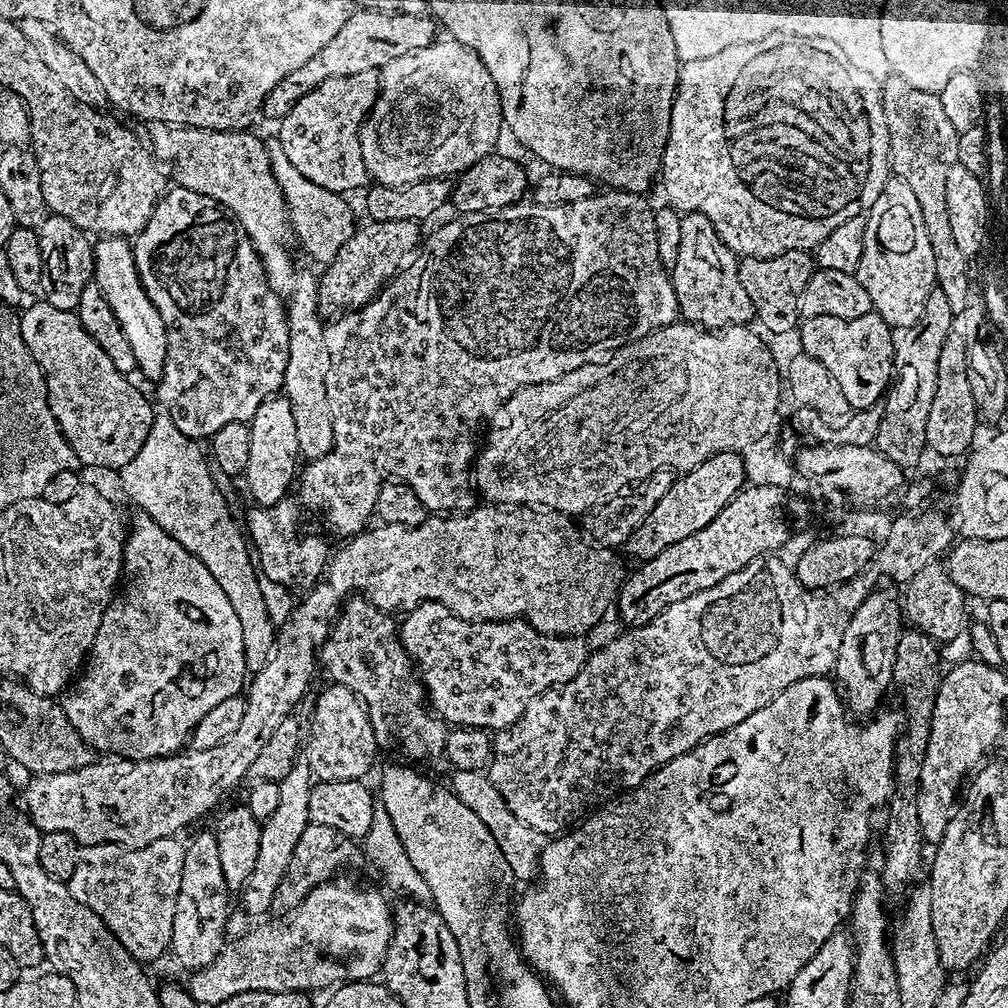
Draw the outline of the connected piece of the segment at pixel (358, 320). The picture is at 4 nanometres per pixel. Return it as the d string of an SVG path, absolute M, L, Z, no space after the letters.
M604 190L599 194L587 196L582 202L574 202L573 204L551 204L550 206L542 206L535 202L517 202L507 204L501 208L487 208L485 212L465 212L457 215L457 220L452 220L449 224L441 226L437 232L432 232L428 236L428 241L423 241L422 247L419 249L416 261L403 270L398 271L387 284L377 293L368 304L362 305L361 308L353 308L344 310L339 313L337 320L329 319L324 326L324 341L326 342L326 354L328 355L328 369L326 370L326 398L330 398L330 414L334 418L334 444L331 450L326 454L322 454L322 458L305 463L298 472L298 492L300 488L300 496L298 500L305 509L308 508L312 512L321 512L324 515L324 520L328 523L328 528L332 532L337 532L343 538L351 538L357 532L365 531L369 527L375 513L375 500L378 498L380 487L389 478L398 478L402 483L406 483L414 490L422 506L432 514L452 514L457 510L467 510L473 507L474 500L474 472L473 464L478 451L478 436L476 440L476 431L481 431L482 425L492 419L492 415L501 408L507 400L510 399L512 393L520 388L525 388L531 384L551 384L553 380L562 378L566 374L570 374L570 370L578 370L583 364L589 363L590 358L597 354L607 353L609 350L620 348L624 344L629 344L632 340L640 340L646 334L650 334L655 328L664 328L668 324L677 323L680 316L680 307L678 306L678 298L676 291L672 285L672 277L666 264L660 261L660 240L656 237L656 220L652 217L652 208L644 201L643 195L629 192L627 190Z

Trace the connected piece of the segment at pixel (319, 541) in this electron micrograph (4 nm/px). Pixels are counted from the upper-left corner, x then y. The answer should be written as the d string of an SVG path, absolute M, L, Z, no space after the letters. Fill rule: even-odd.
M285 498L274 502L272 506L252 506L249 509L246 536L254 549L263 579L273 580L276 584L288 583L292 588L304 588L300 590L311 589L324 575L330 551L322 537L300 536L301 505L295 499Z

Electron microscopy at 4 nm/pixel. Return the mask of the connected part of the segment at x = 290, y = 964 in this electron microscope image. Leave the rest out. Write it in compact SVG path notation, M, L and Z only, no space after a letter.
M333 878L327 880L325 884L319 884L314 890L310 890L310 894L306 894L306 898L302 898L302 902L291 912L287 913L283 918L276 918L280 920L272 920L269 924L260 924L257 928L249 930L245 936L240 936L237 940L229 939L225 943L224 948L218 954L218 958L214 958L214 962L210 962L205 968L195 969L191 973L192 976L186 980L186 987L192 997L197 1000L201 1006L214 1006L218 1002L226 1002L226 998L234 998L234 994L246 994L247 992L303 992L305 994L311 993L311 988L328 988L332 990L337 985L355 982L358 980L371 981L372 976L381 971L384 966L384 959L386 958L386 950L390 946L390 938L392 937L392 913L394 911L393 905L388 905L388 900L376 888L363 888L360 884L355 884L352 880L340 880L341 878Z

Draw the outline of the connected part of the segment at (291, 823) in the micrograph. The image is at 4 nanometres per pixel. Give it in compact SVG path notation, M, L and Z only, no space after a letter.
M297 759L292 765L290 774L278 781L278 806L274 814L260 825L262 843L258 846L258 862L254 871L242 889L244 908L252 916L260 916L263 912L273 911L274 890L278 890L278 882L282 882L282 874L286 874L286 866L290 866L290 858L294 856L294 846L298 846L298 838L302 838L302 830L310 823L310 790L314 777L307 759Z

